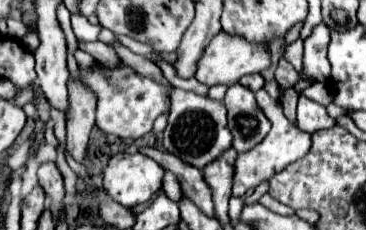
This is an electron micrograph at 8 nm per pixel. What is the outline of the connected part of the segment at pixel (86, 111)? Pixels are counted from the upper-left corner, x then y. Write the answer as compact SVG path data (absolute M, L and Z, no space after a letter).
M69 80L69 120L67 120L67 152L83 164L89 134L95 126L95 96L81 80Z

